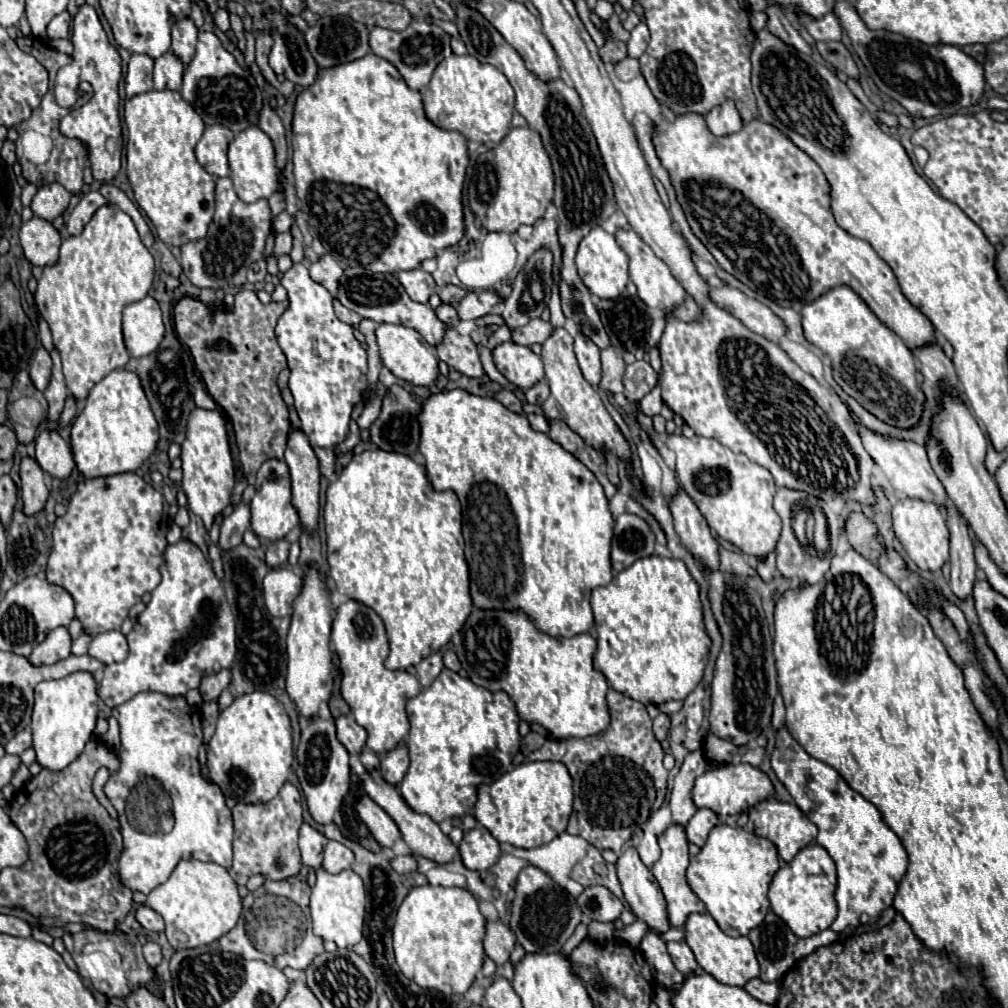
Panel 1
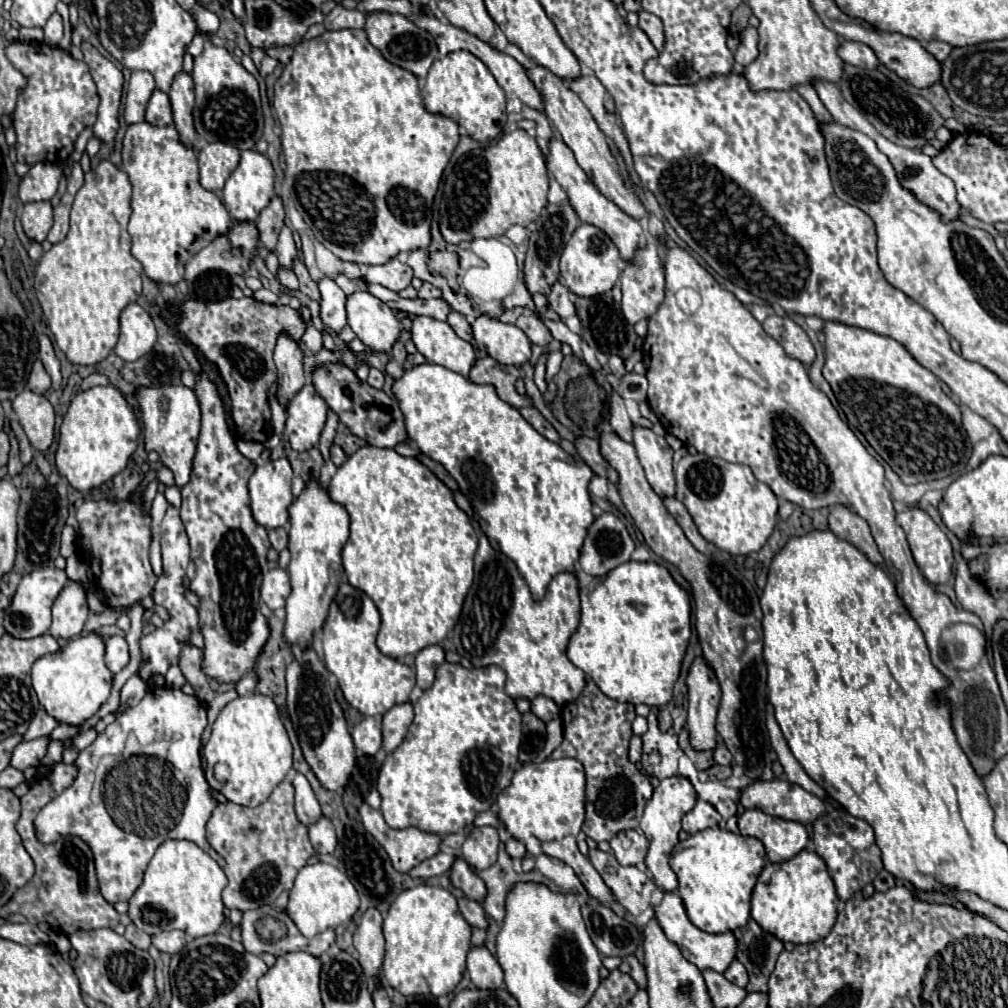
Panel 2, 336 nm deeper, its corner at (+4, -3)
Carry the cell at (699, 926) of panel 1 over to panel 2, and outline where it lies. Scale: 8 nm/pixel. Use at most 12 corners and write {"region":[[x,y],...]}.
{"region":[[664,893],[654,915],[666,937],[698,969],[724,973],[736,939],[706,933],[678,893]]}

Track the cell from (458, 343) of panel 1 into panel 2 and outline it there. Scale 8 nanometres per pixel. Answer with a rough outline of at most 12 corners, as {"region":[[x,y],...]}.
{"region":[[478,357],[468,379],[492,385],[516,409],[532,401],[514,389],[518,367]]}

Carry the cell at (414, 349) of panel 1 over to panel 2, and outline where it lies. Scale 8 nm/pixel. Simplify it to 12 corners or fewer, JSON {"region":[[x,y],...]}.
{"region":[[356,291],[348,325],[376,353],[390,353],[402,327],[392,309]]}

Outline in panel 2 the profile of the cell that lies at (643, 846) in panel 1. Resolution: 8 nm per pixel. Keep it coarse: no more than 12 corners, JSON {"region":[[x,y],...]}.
{"region":[[620,831],[610,847],[620,865],[638,865],[648,851],[639,831]]}

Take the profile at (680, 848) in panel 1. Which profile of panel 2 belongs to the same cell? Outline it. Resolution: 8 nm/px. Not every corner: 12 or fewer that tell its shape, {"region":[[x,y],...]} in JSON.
{"region":[[686,777],[660,781],[640,827],[646,867],[664,893],[678,889],[670,853],[696,805]]}

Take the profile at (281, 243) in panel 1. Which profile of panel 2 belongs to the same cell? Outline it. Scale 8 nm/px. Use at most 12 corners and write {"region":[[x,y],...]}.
{"region":[[278,195],[260,213],[260,243],[272,251],[284,227],[284,205]]}

